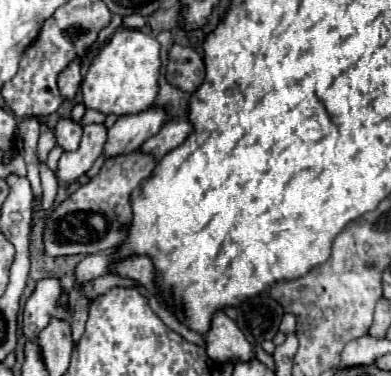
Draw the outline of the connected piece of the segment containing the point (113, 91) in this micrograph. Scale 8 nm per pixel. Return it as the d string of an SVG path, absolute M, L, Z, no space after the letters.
M120 28L90 64L90 70L82 82L84 106L114 116L142 112L144 108L150 108L158 96L160 68L160 42L142 30Z

